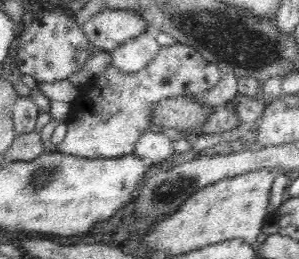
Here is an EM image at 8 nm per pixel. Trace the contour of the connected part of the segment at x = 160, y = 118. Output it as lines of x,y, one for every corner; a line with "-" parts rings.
173,97
159,101
153,108
153,124
175,128
179,131
195,131
202,125
213,106
200,103
189,97

